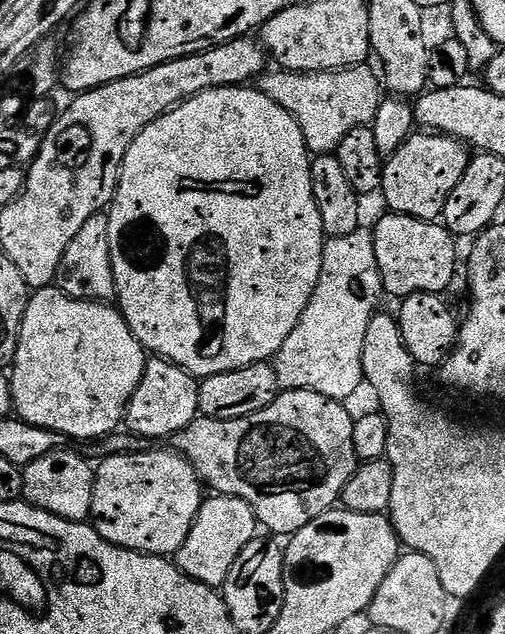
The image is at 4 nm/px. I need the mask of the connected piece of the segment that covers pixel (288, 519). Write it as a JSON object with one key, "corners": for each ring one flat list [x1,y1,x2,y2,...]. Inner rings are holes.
{"corners":[[287,389,278,393,271,407,243,419,216,421,201,417,172,438,171,445,193,464,197,476,213,488,210,490,214,494,231,495,251,503,258,522,273,532,270,534,292,535,340,502,341,493,358,467,353,438,355,417,345,408,342,402,315,391]]}

